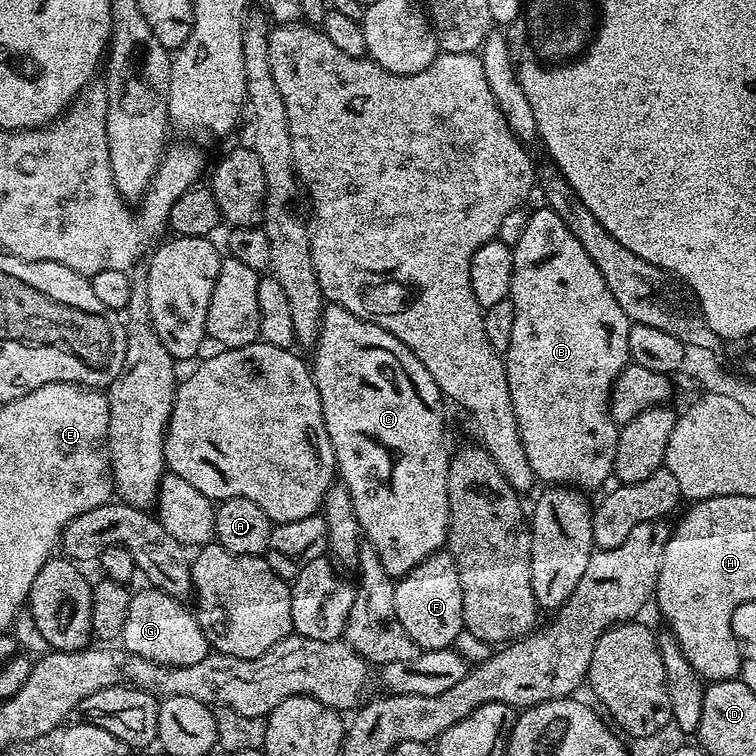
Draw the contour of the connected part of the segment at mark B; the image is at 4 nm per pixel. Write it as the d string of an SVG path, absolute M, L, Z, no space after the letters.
M540 206L537 212L533 211L526 222L526 231L522 238L512 245L512 257L514 258L514 274L512 275L512 295L510 297L514 306L514 330L510 333L510 346L503 353L504 369L510 382L510 398L514 402L514 414L518 418L518 430L522 434L522 446L526 446L526 458L530 458L530 466L534 470L537 481L548 486L571 486L581 490L596 488L604 484L613 475L612 463L618 446L618 434L620 428L613 422L610 411L612 399L612 387L621 370L630 363L628 354L628 330L630 321L628 315L614 302L614 294L610 294L610 286L606 286L606 278L590 262L590 254L582 250L582 242L570 234L566 222L558 218L553 208Z

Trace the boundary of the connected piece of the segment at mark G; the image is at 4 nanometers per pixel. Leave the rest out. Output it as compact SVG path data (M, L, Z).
M144 586L141 592L132 592L130 610L126 614L126 626L122 637L123 651L141 656L150 662L164 664L168 668L194 666L210 654L206 634L196 620L195 611L177 597L166 594L160 588Z

